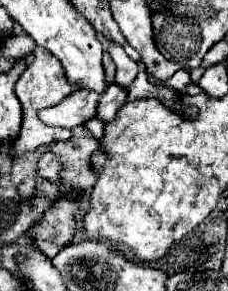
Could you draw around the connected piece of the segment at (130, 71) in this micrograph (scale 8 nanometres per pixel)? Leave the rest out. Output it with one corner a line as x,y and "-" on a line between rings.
99,37
105,45
105,51
113,57
115,65
117,65
117,77
115,77
115,83
123,89
129,89
137,77
137,63
129,59
129,55
119,47
119,45
111,45
111,41
107,41
105,37

